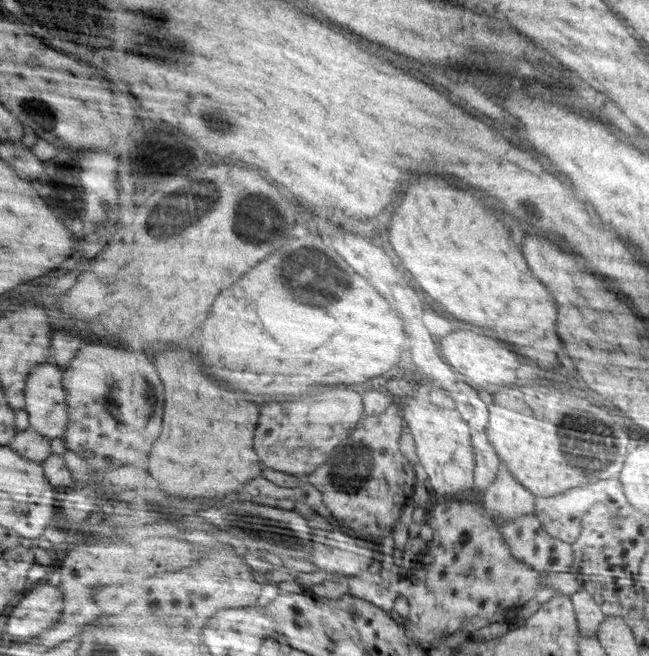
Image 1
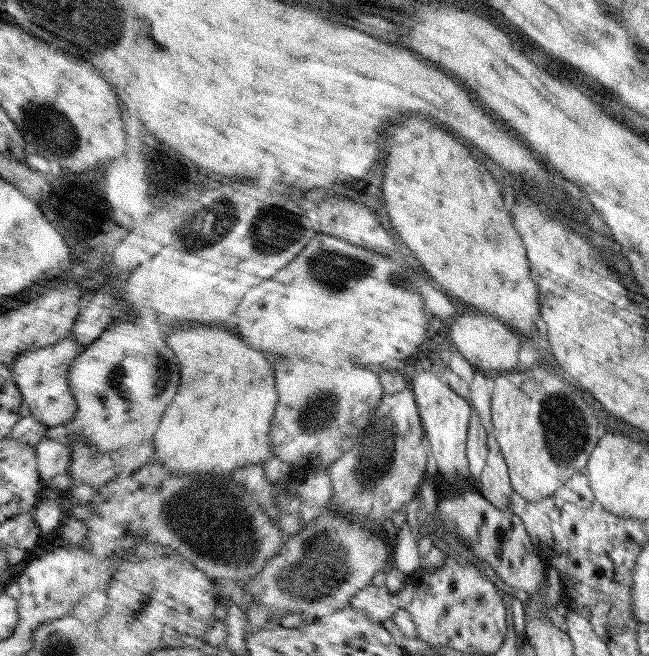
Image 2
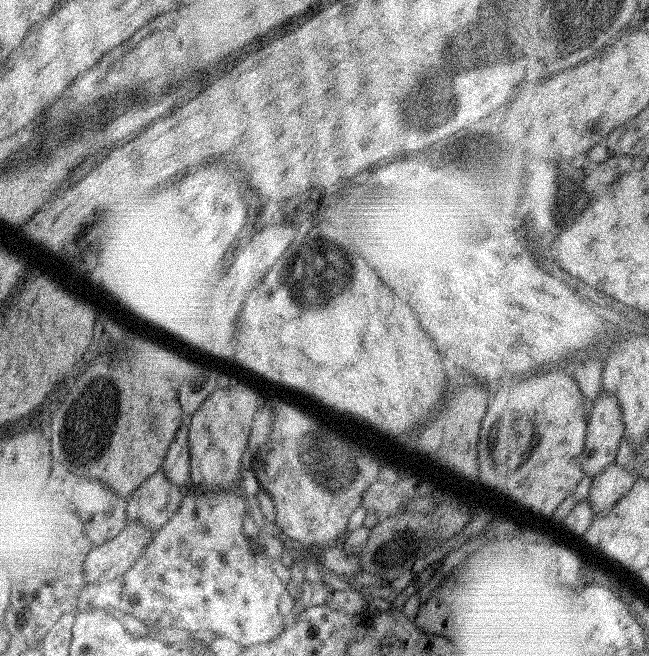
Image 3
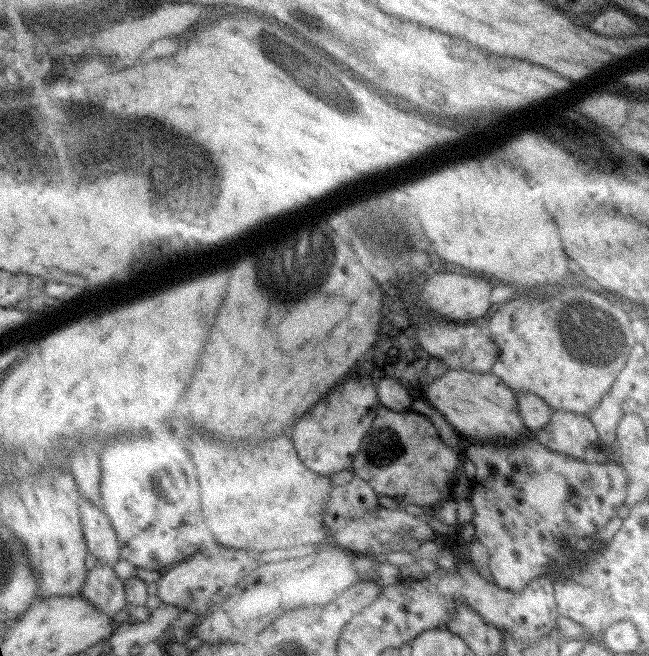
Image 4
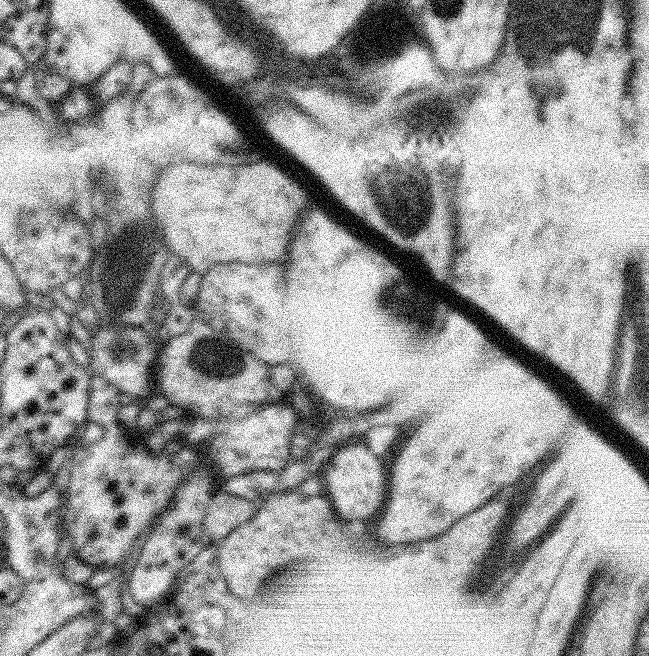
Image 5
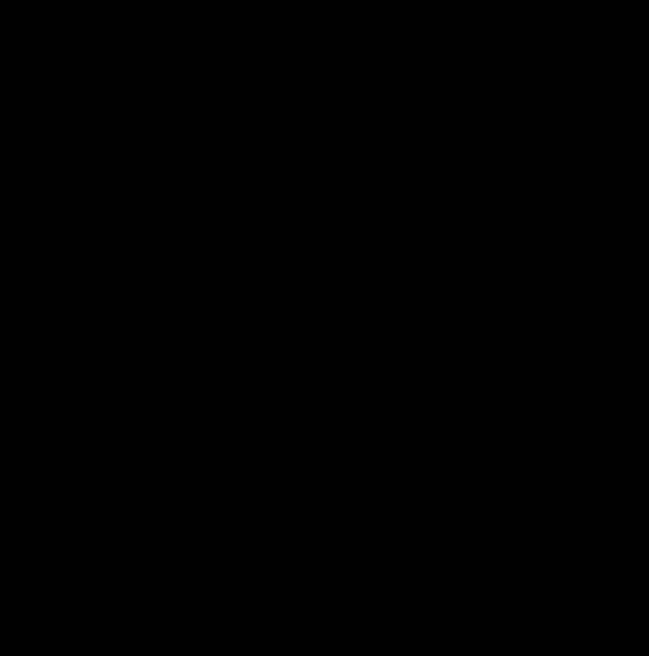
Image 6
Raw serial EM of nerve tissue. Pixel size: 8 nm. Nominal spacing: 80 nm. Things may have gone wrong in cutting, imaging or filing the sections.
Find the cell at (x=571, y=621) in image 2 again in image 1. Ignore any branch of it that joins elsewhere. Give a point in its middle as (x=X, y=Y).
(x=617, y=634)

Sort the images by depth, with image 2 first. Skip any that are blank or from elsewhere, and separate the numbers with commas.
2, 5, 1, 3, 4

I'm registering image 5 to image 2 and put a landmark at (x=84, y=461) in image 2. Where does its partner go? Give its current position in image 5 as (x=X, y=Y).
(x=130, y=117)

